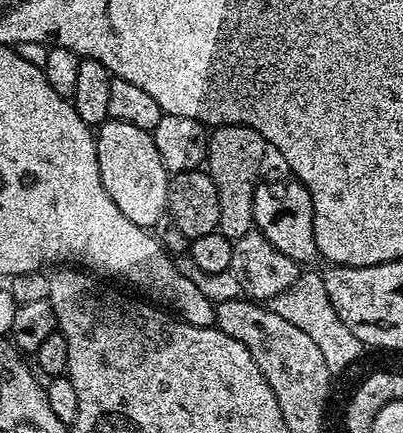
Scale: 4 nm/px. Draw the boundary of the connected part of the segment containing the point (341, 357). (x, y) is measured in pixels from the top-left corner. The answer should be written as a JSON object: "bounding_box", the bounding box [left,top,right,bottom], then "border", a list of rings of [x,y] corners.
{"bounding_box":[268,273,365,375],"border":[[[302,273],[297,282],[289,290],[280,293],[279,296],[268,301],[270,310],[277,315],[283,316],[291,324],[306,332],[319,347],[319,352],[323,355],[323,360],[327,363],[327,368],[332,375],[347,369],[365,350],[363,342],[358,340],[353,332],[343,324],[338,313],[330,300],[326,285],[321,280],[320,273],[314,274]]]}

